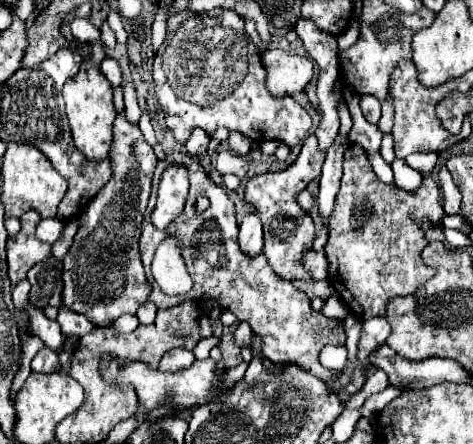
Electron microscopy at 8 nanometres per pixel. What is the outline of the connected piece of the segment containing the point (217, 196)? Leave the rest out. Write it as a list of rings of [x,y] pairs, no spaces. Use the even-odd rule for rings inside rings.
[[[171,152],[165,160],[157,162],[144,218],[139,238],[139,254],[141,254],[143,266],[145,266],[147,278],[149,280],[153,278],[151,276],[151,260],[153,260],[157,242],[161,242],[161,238],[167,238],[167,234],[177,234],[177,240],[181,242],[181,256],[185,258],[187,270],[193,278],[193,290],[189,290],[189,294],[183,294],[183,296],[163,294],[161,288],[157,286],[157,282],[153,280],[151,282],[153,292],[151,292],[149,300],[157,308],[169,308],[169,306],[175,306],[175,304],[189,300],[189,298],[197,298],[201,302],[209,300],[209,302],[217,304],[221,310],[233,312],[237,316],[237,320],[249,322],[253,332],[257,332],[261,336],[263,354],[269,360],[273,360],[273,362],[289,362],[291,360],[291,362],[303,364],[311,370],[313,376],[317,376],[325,382],[333,378],[333,370],[323,368],[317,362],[317,354],[327,344],[345,344],[343,322],[341,320],[329,320],[329,318],[321,316],[319,312],[313,312],[309,306],[309,298],[301,290],[295,290],[289,280],[277,278],[277,274],[273,274],[263,252],[257,256],[247,256],[245,252],[241,252],[241,248],[237,244],[235,206],[229,200],[227,192],[221,186],[217,186],[211,180],[211,176],[203,170],[203,166],[199,164],[197,158],[183,154],[183,152]],[[171,162],[183,162],[189,168],[191,190],[189,190],[189,198],[187,198],[183,214],[179,218],[175,218],[175,222],[167,230],[159,232],[151,226],[151,213],[157,202],[159,176]],[[199,194],[205,194],[211,202],[209,208],[201,214],[197,212],[197,206],[195,206],[195,198]],[[151,202],[153,202],[153,210],[151,210]]]

